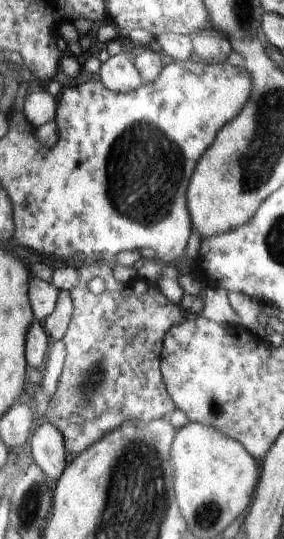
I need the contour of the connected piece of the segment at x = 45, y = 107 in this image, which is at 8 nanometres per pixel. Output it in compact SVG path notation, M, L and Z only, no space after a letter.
M42 86L28 91L23 98L26 119L36 128L55 120L57 103Z

